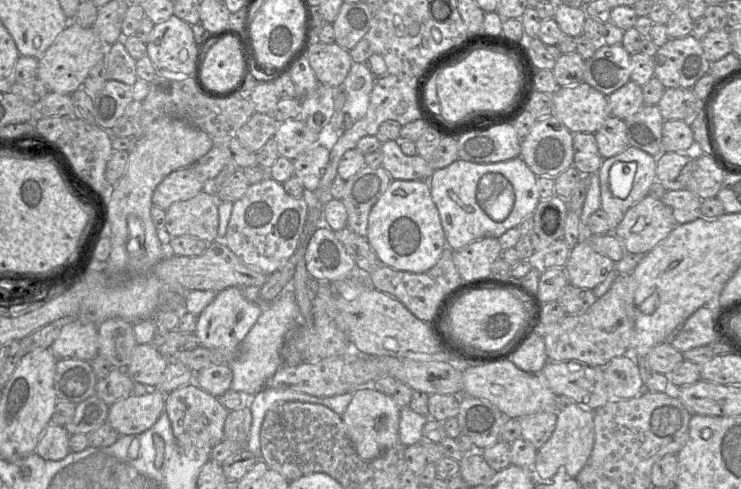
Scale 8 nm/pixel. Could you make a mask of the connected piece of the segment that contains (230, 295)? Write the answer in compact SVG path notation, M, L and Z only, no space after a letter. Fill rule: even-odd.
M229 287L218 292L215 299L197 317L195 335L201 347L220 353L235 353L261 313L257 303L243 296L242 288Z

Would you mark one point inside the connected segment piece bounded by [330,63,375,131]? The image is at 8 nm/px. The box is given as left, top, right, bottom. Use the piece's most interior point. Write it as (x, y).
(352, 98)

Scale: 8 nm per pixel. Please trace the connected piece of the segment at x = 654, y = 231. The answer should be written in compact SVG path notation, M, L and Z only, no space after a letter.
M646 195L631 206L613 233L626 253L647 253L677 225L669 206Z

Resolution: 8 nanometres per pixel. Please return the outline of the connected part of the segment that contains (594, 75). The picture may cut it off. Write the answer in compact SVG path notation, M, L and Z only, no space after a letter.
M621 44L602 45L592 57L585 60L583 81L604 95L610 95L630 80L630 57L631 54Z

